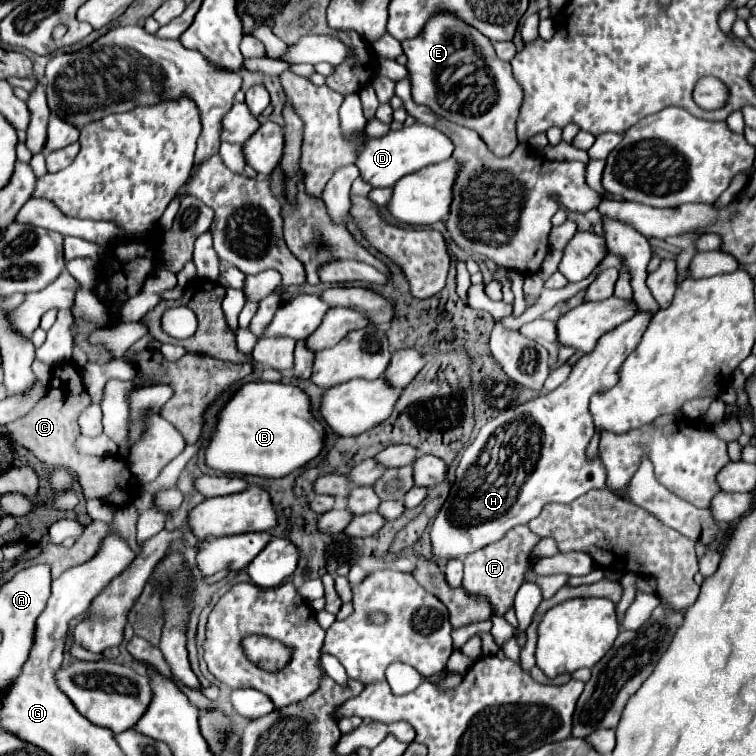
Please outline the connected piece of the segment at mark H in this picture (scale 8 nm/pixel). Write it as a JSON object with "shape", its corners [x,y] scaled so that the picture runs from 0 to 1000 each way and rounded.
{"shape":[[[847,410],[833,423],[810,434],[788,452],[788,460],[772,468],[757,487],[751,503],[741,508],[735,516],[722,519],[696,534],[685,534],[675,542],[664,542],[656,553],[643,558],[624,587],[614,595],[611,608],[603,619],[603,635],[595,646],[595,653],[582,672],[574,693],[571,693],[571,728],[579,738],[614,738],[619,730],[630,730],[643,720],[661,714],[675,698],[685,693],[698,693],[709,685],[720,667],[741,664],[754,667],[757,661],[772,656],[780,648],[807,648],[802,640],[802,619],[794,603],[778,606],[775,593],[786,577],[783,550],[778,545],[778,529],[786,519],[807,513],[817,503],[817,487],[831,474],[831,468],[847,452],[852,437],[860,429],[860,415]]]}

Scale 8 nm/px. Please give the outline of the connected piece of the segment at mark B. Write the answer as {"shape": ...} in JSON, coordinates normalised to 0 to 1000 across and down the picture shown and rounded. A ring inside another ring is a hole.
{"shape":[[[325,505],[320,508],[310,524],[299,532],[299,537],[288,545],[286,563],[275,577],[272,590],[272,616],[280,622],[291,622],[296,627],[312,630],[349,630],[349,632],[373,632],[405,611],[415,608],[429,587],[429,563],[413,550],[407,524],[389,508],[360,508],[360,505]]]}

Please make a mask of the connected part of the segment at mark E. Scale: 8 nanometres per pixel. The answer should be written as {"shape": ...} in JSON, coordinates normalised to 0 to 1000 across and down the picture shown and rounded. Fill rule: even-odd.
{"shape":[[[579,13],[577,21],[571,21],[563,29],[561,42],[556,48],[550,48],[548,53],[542,50],[532,56],[532,66],[534,66],[534,74],[540,77],[537,90],[545,111],[545,130],[550,138],[566,140],[582,156],[590,156],[601,164],[630,172],[656,206],[675,206],[683,198],[683,193],[688,190],[683,183],[683,156],[685,156],[690,122],[683,106],[677,106],[675,85],[656,77],[648,50],[643,50],[627,34],[608,26],[603,19],[593,13]]]}

